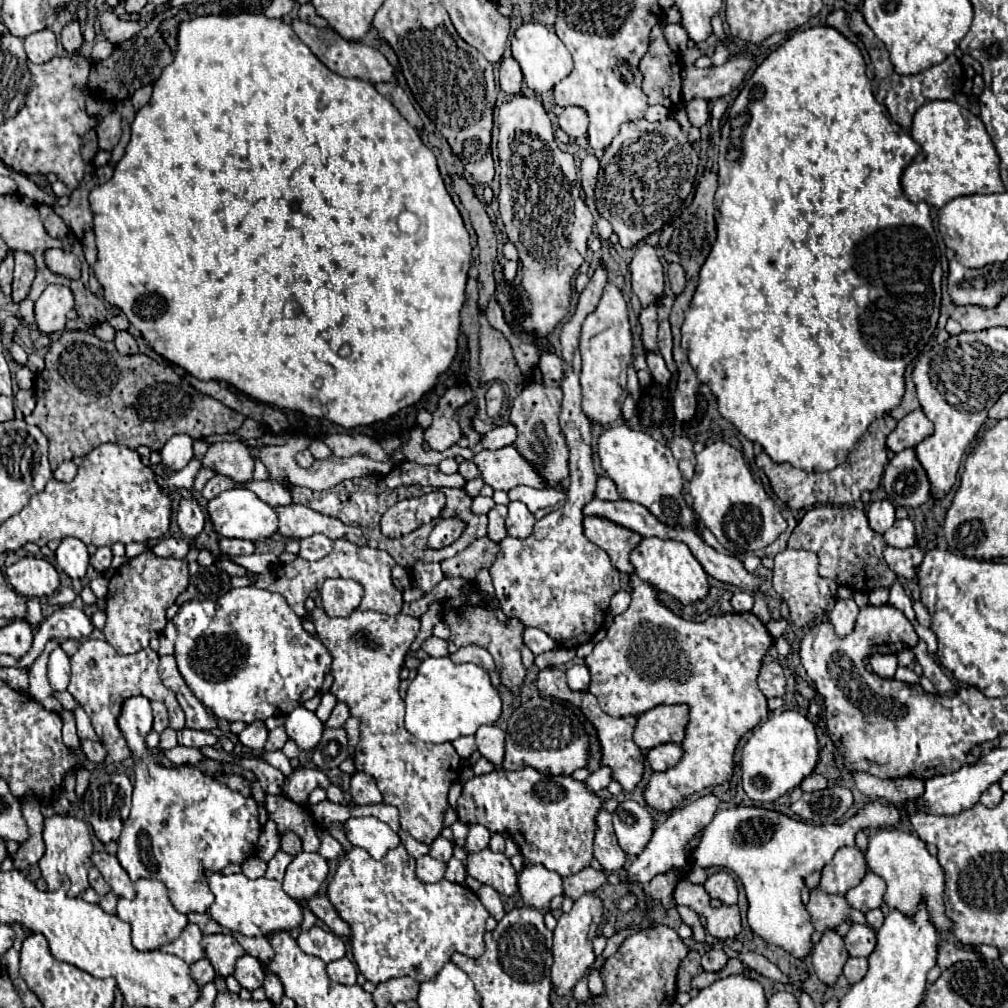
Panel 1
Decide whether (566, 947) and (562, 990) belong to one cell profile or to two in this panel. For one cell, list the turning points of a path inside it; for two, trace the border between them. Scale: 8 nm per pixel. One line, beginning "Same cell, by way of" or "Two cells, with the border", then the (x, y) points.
Same cell, by way of (568, 981)

